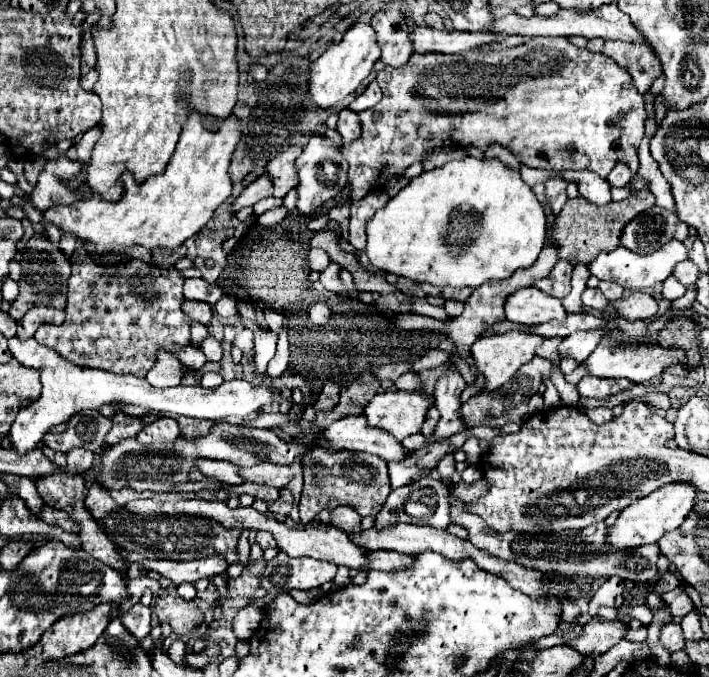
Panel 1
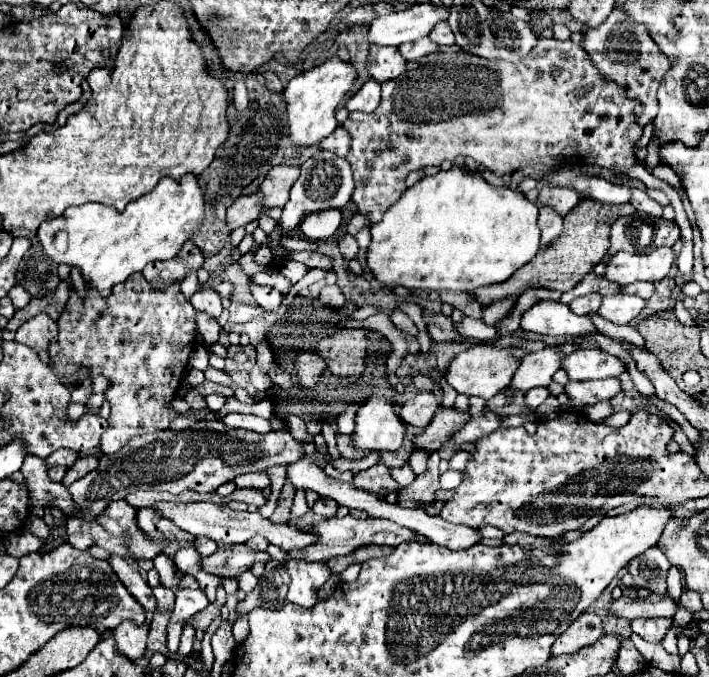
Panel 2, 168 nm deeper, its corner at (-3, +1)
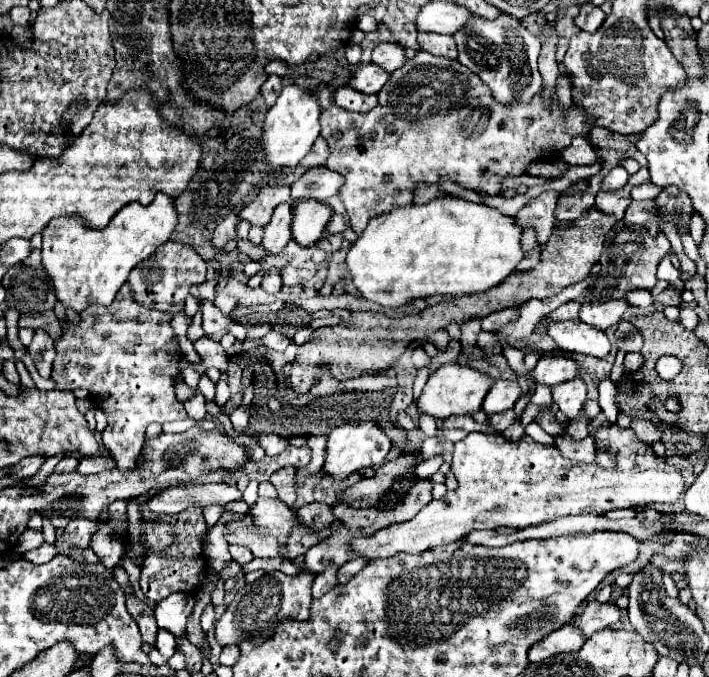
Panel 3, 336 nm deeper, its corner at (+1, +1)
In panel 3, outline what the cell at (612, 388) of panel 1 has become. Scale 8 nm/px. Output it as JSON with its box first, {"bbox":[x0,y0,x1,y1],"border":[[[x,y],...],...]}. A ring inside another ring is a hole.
{"bbox":[550,379,586,419],"border":[[[570,379],[550,389],[552,389],[552,399],[558,405],[558,409],[564,411],[570,419],[574,419],[580,413],[582,403],[586,399],[586,383],[582,379]]]}

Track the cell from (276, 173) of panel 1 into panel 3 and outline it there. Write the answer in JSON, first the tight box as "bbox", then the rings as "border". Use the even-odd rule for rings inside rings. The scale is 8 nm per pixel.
{"bbox":[240,187,290,227],"border":[[[262,187],[258,197],[248,203],[246,207],[240,209],[240,219],[250,221],[250,225],[266,227],[266,223],[272,217],[272,211],[290,199],[290,189],[288,187]]]}

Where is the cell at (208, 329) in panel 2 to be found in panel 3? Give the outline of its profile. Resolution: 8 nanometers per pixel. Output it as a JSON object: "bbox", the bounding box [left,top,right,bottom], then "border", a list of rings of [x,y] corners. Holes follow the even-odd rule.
{"bbox":[194,337,228,371],"border":[[[202,337],[194,343],[194,349],[196,353],[200,355],[204,367],[216,367],[218,371],[226,371],[228,369],[228,353],[222,349],[220,343],[208,339],[208,337]]]}

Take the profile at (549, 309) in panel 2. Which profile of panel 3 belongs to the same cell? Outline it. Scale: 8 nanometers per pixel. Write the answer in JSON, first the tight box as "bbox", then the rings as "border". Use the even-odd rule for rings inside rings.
{"bbox":[546,319,610,359],"border":[[[580,319],[562,323],[550,321],[546,333],[568,353],[582,353],[596,359],[604,359],[610,353],[610,341],[606,333],[596,327],[588,327]]]}

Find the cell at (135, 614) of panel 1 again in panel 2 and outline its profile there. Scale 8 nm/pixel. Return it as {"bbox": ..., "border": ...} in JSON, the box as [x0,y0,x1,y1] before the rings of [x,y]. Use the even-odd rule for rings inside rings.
{"bbox":[114,619,150,661],"border":[[[126,619],[124,623],[120,623],[120,627],[114,629],[118,653],[126,655],[132,661],[140,659],[146,651],[148,633],[150,633],[150,623],[136,625],[136,623],[132,623],[132,619]]]}

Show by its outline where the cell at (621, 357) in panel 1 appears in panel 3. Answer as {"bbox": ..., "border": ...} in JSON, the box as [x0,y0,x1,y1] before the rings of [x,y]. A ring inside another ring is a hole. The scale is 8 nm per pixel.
{"bbox":[532,355,578,385],"border":[[[542,355],[532,371],[538,385],[556,385],[574,379],[578,373],[578,363],[566,355]]]}

